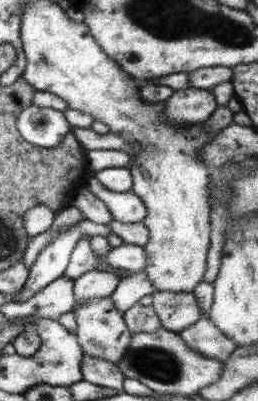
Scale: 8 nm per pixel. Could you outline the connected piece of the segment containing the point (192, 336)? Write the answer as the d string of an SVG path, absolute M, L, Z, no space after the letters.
M207 316L199 318L198 322L185 327L177 334L193 353L221 364L237 348L229 338L213 326Z

